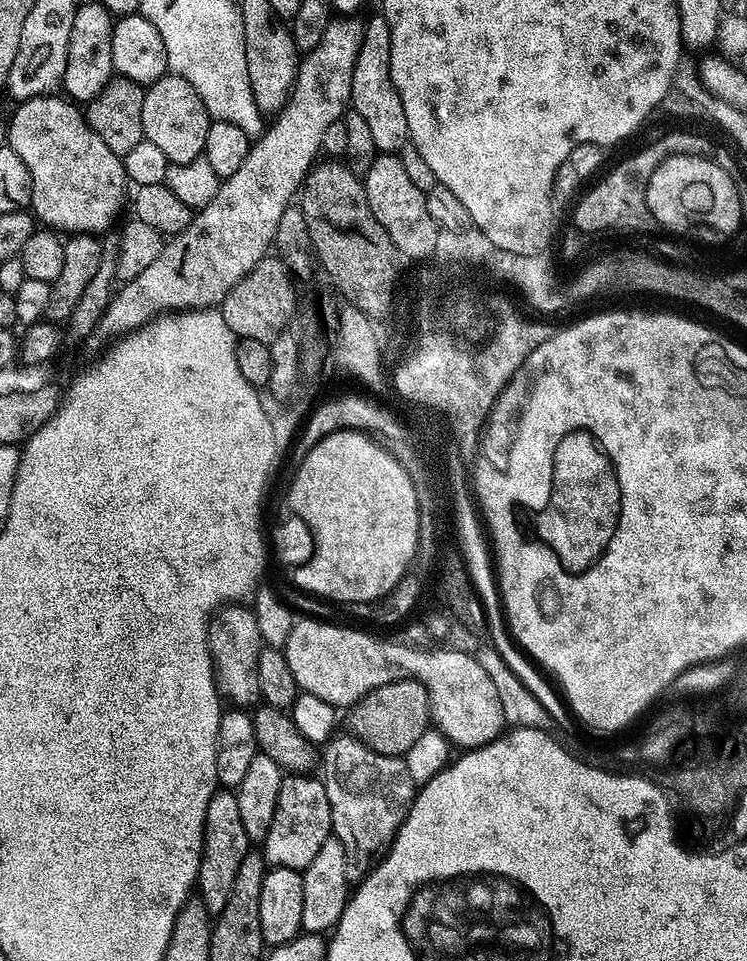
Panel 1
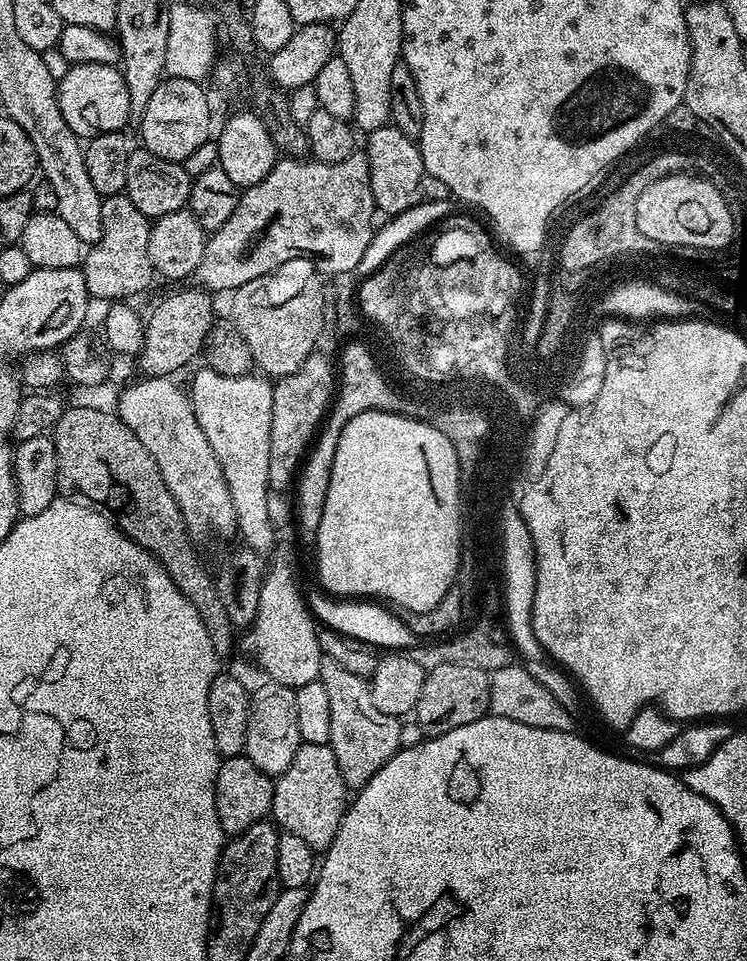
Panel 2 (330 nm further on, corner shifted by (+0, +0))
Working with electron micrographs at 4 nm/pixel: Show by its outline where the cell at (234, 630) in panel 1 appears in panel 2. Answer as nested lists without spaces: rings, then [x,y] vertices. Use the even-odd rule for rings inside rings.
[[[144,376],[121,394],[114,411],[138,434],[138,442],[150,450],[150,458],[158,462],[162,482],[166,482],[166,490],[174,494],[178,510],[182,510],[188,535],[197,541],[207,536],[235,537],[236,511],[224,471],[214,450],[210,450],[210,442],[206,442],[206,434],[202,434],[202,426],[198,426],[189,393],[185,389],[183,392],[176,382],[167,376]]]

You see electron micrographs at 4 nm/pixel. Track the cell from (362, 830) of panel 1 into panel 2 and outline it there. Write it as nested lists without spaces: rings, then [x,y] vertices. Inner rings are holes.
[[[321,659],[318,678],[322,686],[326,686],[330,698],[330,738],[327,744],[334,750],[334,758],[338,758],[338,770],[342,770],[345,786],[349,790],[362,789],[382,766],[386,766],[386,762],[390,762],[394,753],[400,751],[401,721],[378,710],[371,698],[369,681],[358,674],[350,674],[350,670],[342,670],[338,662]]]

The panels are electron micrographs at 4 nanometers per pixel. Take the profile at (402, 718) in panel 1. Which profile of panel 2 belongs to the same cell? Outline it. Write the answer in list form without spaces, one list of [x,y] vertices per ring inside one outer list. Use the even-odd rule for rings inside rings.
[[[437,665],[423,677],[419,685],[414,717],[428,736],[441,736],[458,726],[466,726],[478,718],[489,715],[489,673],[478,666]]]

